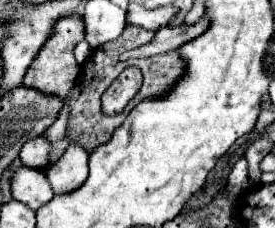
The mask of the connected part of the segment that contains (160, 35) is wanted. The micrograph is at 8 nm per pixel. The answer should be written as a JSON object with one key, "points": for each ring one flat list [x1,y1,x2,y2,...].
{"points":[[201,16,195,24,179,24,179,26,165,26,157,32,155,40,147,46,135,48,127,54,131,54,131,58,147,58,147,56,155,56,161,52,169,52,169,50,177,50,179,46,187,44,189,40,195,40,197,36,201,36,205,30,209,28,209,16]]}

